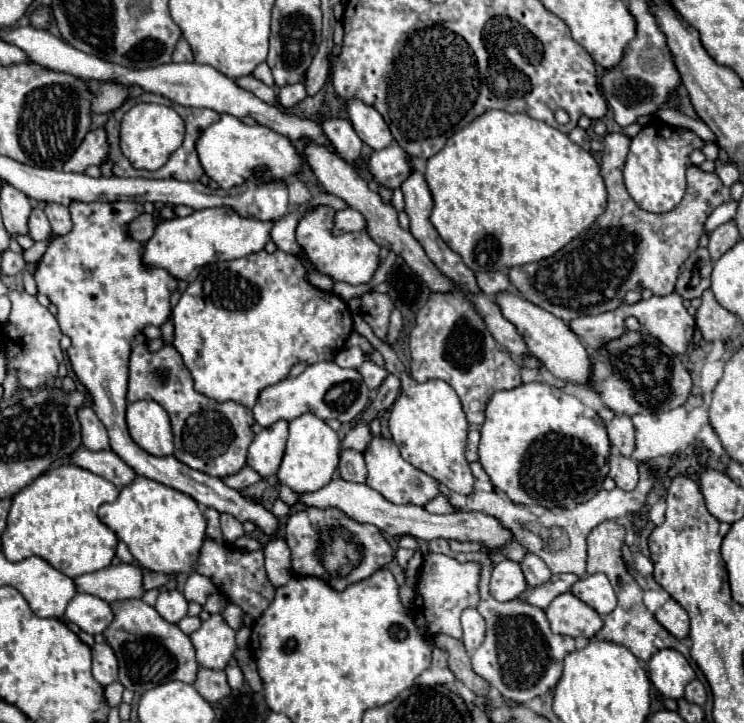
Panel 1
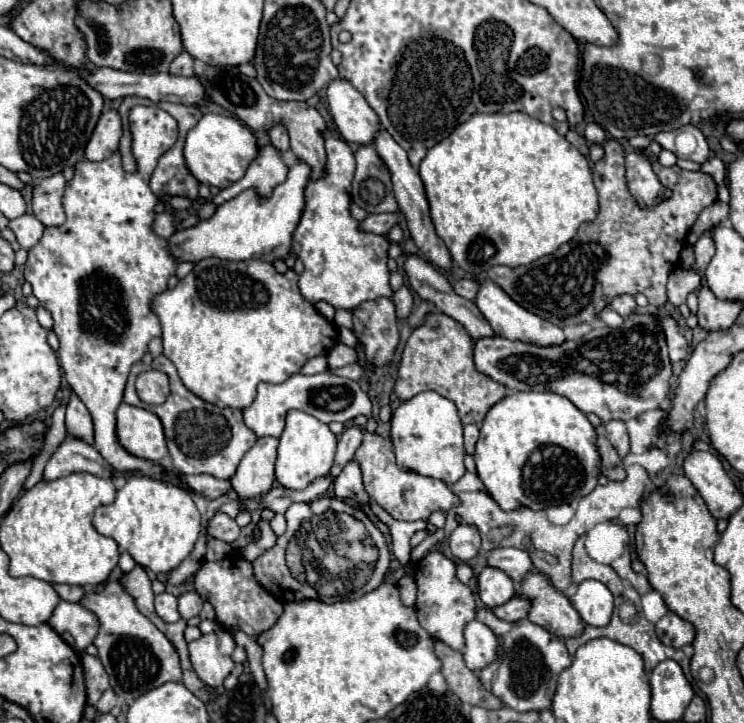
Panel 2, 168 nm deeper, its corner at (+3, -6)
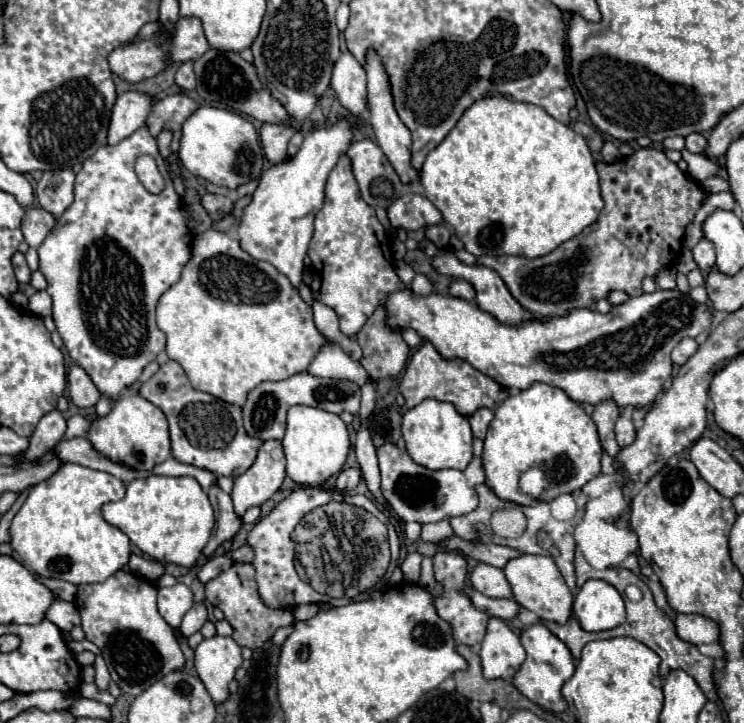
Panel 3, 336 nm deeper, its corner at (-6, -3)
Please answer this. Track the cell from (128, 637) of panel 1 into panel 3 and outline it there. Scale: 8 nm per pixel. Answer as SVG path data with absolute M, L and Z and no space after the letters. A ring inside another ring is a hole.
M116 571L102 583L80 585L74 605L82 617L86 639L92 641L108 665L112 681L126 695L140 695L148 685L184 667L182 649L156 609L156 585L136 579L132 573Z

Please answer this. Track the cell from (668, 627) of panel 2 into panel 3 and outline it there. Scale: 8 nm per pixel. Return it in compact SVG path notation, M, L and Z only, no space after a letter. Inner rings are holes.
M678 615L674 623L676 623L678 637L684 641L690 641L694 645L720 641L718 623L704 617L704 615Z

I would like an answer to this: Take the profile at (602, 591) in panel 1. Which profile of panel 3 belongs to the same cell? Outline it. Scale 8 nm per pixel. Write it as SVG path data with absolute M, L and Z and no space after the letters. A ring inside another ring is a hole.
M590 579L580 587L572 607L584 631L614 629L626 619L622 595L606 581Z

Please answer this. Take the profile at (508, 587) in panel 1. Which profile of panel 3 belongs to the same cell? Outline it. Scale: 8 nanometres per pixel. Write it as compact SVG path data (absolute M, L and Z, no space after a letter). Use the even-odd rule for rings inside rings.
M478 563L474 571L470 573L470 583L476 591L488 595L488 597L510 597L512 589L510 583L504 577L504 571L486 563Z

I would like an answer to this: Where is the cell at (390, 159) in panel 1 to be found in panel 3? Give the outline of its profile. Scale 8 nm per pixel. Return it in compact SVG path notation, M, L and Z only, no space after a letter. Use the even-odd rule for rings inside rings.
M370 139L352 143L346 155L350 157L352 173L360 185L360 193L362 193L364 201L370 197L372 181L378 177L386 177L394 185L396 191L402 191L402 181L396 175L394 167L388 163L388 159L380 151L380 147L376 143L372 143Z

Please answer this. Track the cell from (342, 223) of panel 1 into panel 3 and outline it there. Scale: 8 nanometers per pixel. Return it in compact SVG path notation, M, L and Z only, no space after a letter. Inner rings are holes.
M406 193L392 207L388 207L388 219L392 227L400 227L406 231L418 231L428 225L444 225L442 213L418 193Z

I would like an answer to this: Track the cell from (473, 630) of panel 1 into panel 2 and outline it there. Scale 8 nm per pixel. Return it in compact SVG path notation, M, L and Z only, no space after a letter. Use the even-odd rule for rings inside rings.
M471 620L465 626L463 658L471 670L481 670L497 658L497 636L489 626L479 620Z

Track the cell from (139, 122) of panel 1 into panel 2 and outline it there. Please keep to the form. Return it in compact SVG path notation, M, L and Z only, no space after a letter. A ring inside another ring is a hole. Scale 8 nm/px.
M135 106L129 112L129 126L133 138L131 152L137 160L137 170L133 174L127 174L121 168L119 152L97 164L87 160L79 162L75 166L75 176L71 182L67 182L63 194L63 208L67 220L61 226L47 228L39 244L29 250L29 260L25 262L25 280L33 286L33 294L37 296L41 306L51 312L55 320L53 332L61 342L59 362L71 390L81 398L81 402L93 416L93 446L97 448L97 452L109 462L109 466L115 466L115 470L143 470L143 476L171 482L187 490L187 486L183 486L183 482L175 478L175 474L179 474L177 470L171 470L171 474L155 474L155 462L147 462L145 458L135 458L133 454L127 454L127 450L119 446L115 434L115 410L123 402L123 390L129 370L135 362L143 358L149 340L161 336L161 324L151 308L151 302L155 296L167 290L167 280L177 270L177 260L169 256L167 240L159 238L151 230L155 218L155 204L159 202L159 198L149 188L149 178L155 170L155 162L159 162L159 158L167 150L171 150L175 138L179 138L175 118L155 106Z

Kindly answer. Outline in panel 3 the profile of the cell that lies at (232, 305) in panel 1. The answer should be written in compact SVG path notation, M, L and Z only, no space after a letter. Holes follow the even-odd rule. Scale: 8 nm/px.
M206 229L192 243L192 259L184 265L182 277L158 301L156 323L166 335L166 353L180 363L196 391L204 391L226 403L242 407L246 395L262 381L288 379L306 371L326 339L318 333L312 307L302 301L290 281L270 263L256 261L238 243L238 237L218 229Z

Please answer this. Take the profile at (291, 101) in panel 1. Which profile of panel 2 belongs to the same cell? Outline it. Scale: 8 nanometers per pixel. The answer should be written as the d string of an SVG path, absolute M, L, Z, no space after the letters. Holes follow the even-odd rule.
M275 122L275 126L271 126L269 138L271 138L273 146L279 148L281 152L289 150L289 134L287 134L287 128L283 126L283 122Z

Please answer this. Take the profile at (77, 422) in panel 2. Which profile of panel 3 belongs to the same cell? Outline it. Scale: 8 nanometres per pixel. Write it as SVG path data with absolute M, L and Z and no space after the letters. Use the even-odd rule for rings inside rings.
M72 365L68 371L68 393L76 407L90 409L100 399L100 391L80 365Z

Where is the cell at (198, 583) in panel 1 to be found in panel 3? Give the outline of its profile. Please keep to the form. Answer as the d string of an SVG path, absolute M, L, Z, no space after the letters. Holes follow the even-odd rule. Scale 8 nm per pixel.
M194 603L192 609L190 609L190 611L184 615L184 619L182 619L180 633L182 633L184 637L194 635L196 631L202 629L202 625L206 623L206 619L208 619L208 615L206 615L206 607L204 607L202 603Z

